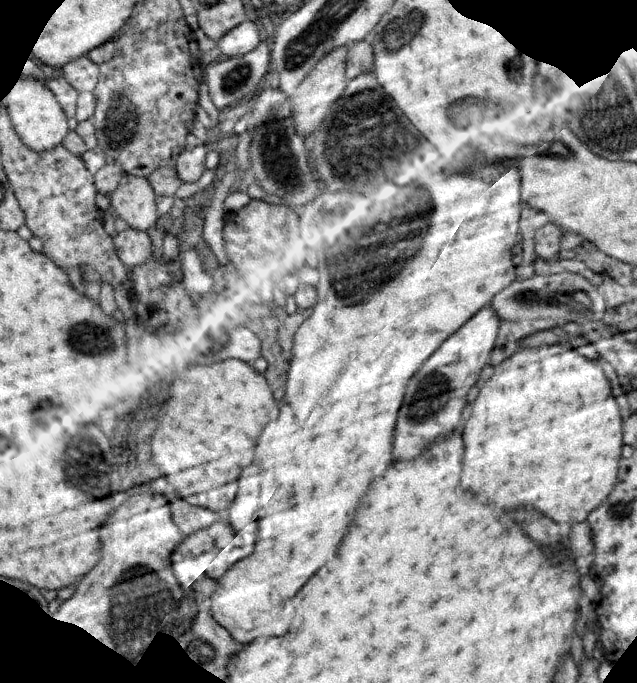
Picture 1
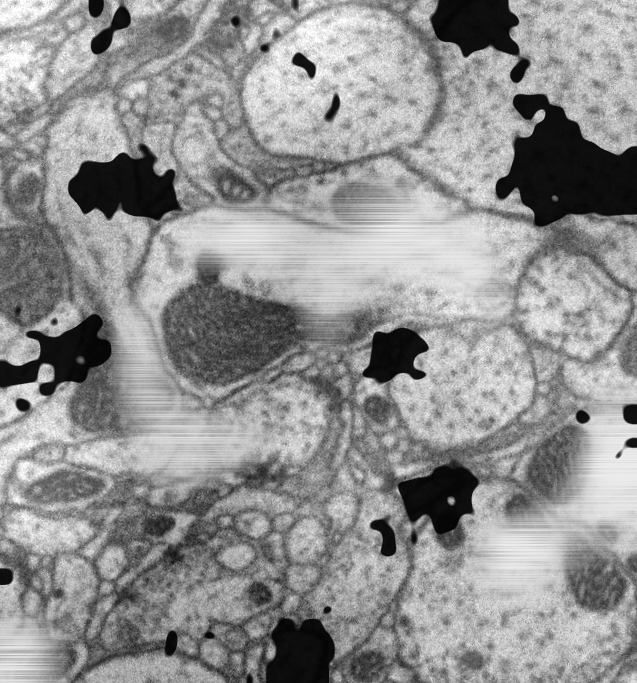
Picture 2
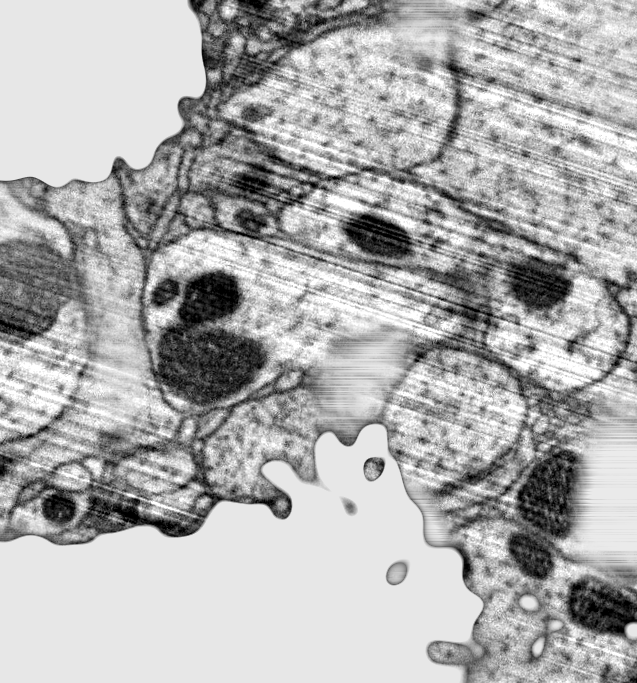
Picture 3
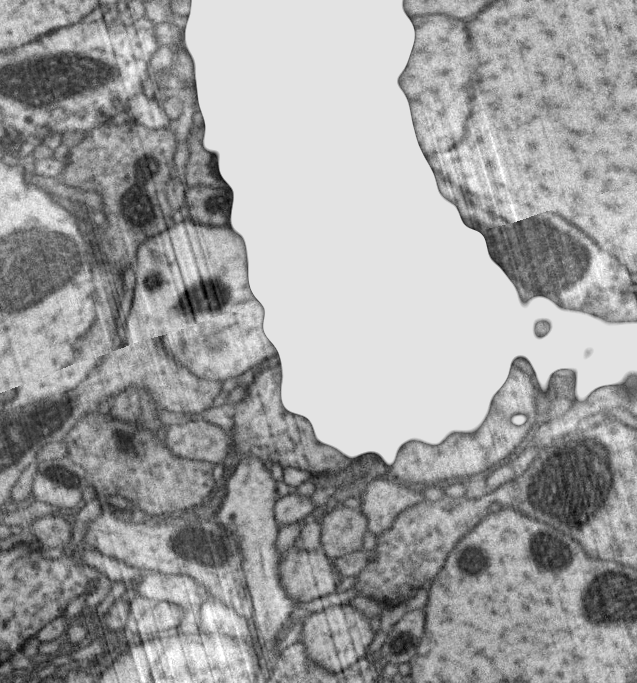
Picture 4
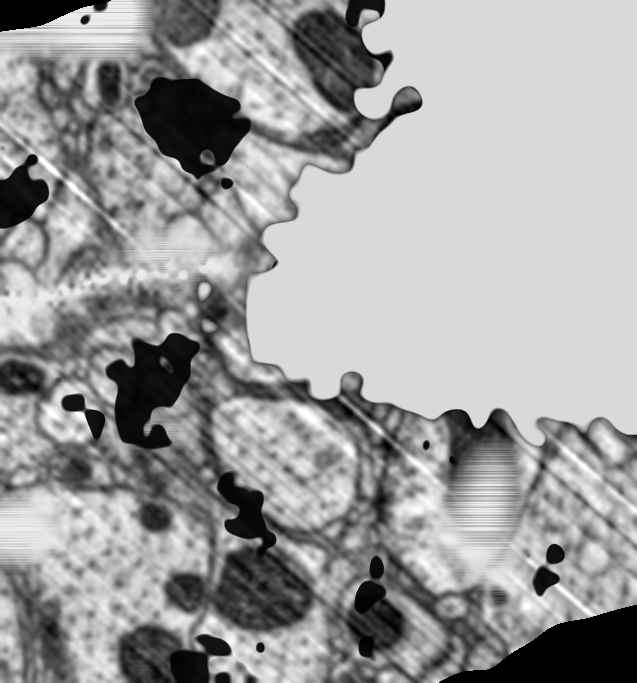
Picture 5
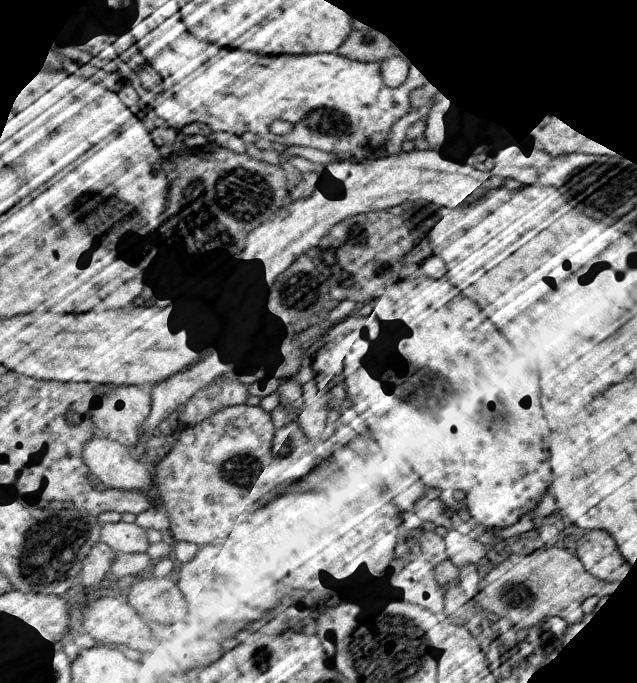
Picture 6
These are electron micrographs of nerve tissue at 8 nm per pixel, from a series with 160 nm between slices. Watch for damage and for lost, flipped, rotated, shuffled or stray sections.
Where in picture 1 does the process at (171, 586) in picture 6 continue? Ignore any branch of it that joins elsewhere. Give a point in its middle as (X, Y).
(132, 198)

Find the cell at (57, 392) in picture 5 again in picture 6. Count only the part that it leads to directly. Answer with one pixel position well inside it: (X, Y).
(102, 676)

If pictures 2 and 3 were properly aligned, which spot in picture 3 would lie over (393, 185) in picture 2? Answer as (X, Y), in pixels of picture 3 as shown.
(383, 208)

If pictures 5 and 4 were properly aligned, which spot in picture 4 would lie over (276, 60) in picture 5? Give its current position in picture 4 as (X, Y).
(36, 319)

